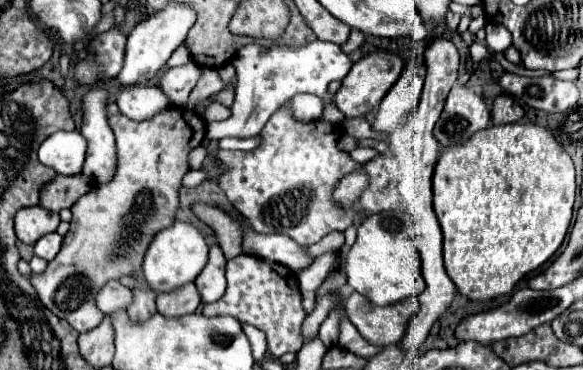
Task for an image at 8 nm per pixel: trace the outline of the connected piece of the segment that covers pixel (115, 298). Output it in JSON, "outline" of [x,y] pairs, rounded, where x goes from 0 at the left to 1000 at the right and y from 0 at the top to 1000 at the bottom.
{"outline":[[[185,759],[175,786],[168,786],[165,797],[165,824],[175,846],[192,846],[202,835],[216,835],[223,824],[226,808],[226,786],[213,770],[206,770],[206,759]]]}

